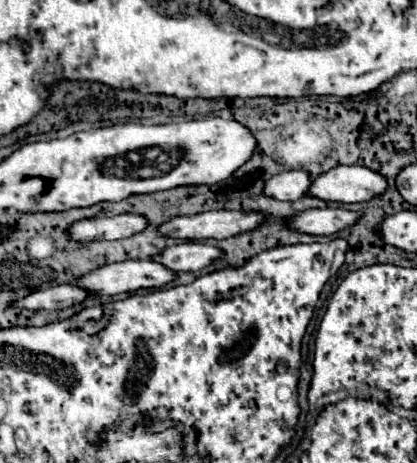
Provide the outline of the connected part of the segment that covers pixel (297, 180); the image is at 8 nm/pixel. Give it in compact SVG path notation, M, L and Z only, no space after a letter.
M286 171L282 175L272 177L270 181L266 181L266 189L264 193L268 197L280 199L280 201L296 201L304 195L308 195L312 185L312 175L306 171Z

